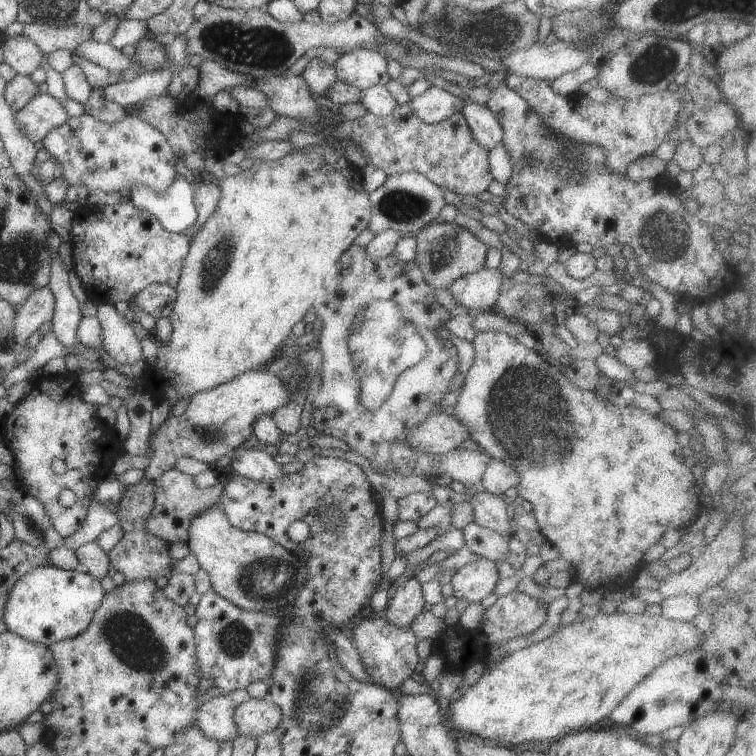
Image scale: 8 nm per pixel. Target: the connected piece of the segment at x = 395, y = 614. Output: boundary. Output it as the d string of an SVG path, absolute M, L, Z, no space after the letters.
M408 575L391 586L391 591L382 616L397 627L408 630L414 617L426 604L421 584L414 575Z

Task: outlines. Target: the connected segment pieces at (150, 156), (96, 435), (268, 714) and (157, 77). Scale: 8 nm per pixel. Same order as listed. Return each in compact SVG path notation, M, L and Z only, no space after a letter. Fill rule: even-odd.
M86 112L78 117L68 117L65 123L54 127L43 138L43 143L45 149L62 166L62 177L69 182L69 186L83 184L88 187L89 192L102 190L128 195L135 184L143 184L162 192L173 183L176 175L179 175L176 172L177 156L164 134L151 124L131 115L126 115L115 123L100 122Z
M65 371L55 375L44 374L37 377L31 384L31 391L15 406L12 412L3 417L1 442L4 448L8 448L13 454L13 469L19 486L42 502L54 528L66 538L74 534L85 523L90 506L92 485L98 483L102 476L110 473L110 467L119 452L119 444L106 423L93 414L96 406L87 403L82 395L80 396L78 388L82 388L82 384L76 384L72 375ZM55 458L60 458L66 463L68 470L63 474L56 474L52 471L52 461ZM64 488L72 490L77 498L69 508L65 508L58 501L58 494Z
M250 697L234 711L234 722L239 735L258 738L265 732L274 731L282 722L282 709L265 698Z
M166 64L154 72L142 72L130 81L118 81L103 88L104 98L120 106L137 105L146 99L159 97L167 89L172 72Z

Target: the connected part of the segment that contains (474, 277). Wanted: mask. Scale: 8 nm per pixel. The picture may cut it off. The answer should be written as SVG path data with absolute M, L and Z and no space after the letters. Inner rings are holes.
M485 266L479 271L458 277L449 287L457 306L465 306L471 313L491 310L507 283L499 269Z

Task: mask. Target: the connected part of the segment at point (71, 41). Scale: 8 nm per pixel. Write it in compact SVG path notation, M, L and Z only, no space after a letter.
M26 23L22 35L31 38L38 48L45 54L64 49L74 52L85 40L92 39L93 28L88 25L70 25L65 27L53 27L44 23Z

